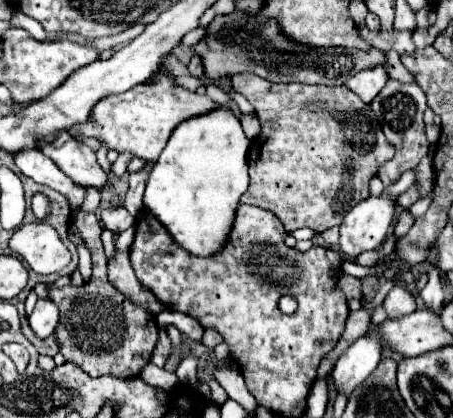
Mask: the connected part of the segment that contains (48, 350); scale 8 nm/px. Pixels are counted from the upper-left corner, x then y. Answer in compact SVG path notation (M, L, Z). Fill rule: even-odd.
M23 323L23 334L28 340L31 340L31 342L35 344L35 347L39 350L39 354L55 356L55 354L57 354L57 342L55 342L55 335L51 334L51 336L49 336L48 338L41 340L27 326L27 323Z

